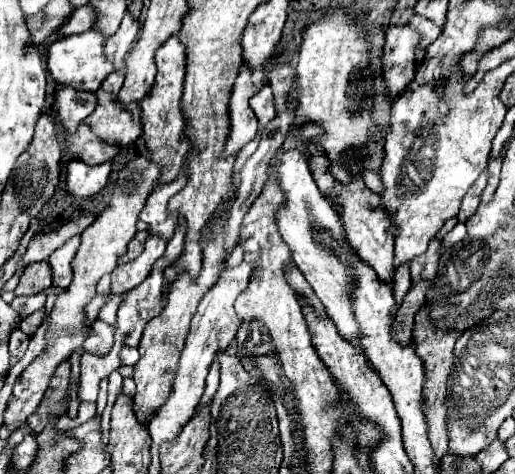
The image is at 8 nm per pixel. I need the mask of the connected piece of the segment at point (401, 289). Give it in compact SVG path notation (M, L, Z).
M400 266L400 268L394 272L394 286L392 286L392 292L394 292L396 304L394 304L392 310L390 310L392 318L396 316L396 310L400 308L402 298L404 298L406 292L410 290L410 284L412 284L412 280L410 280L410 270L408 270L408 266Z

